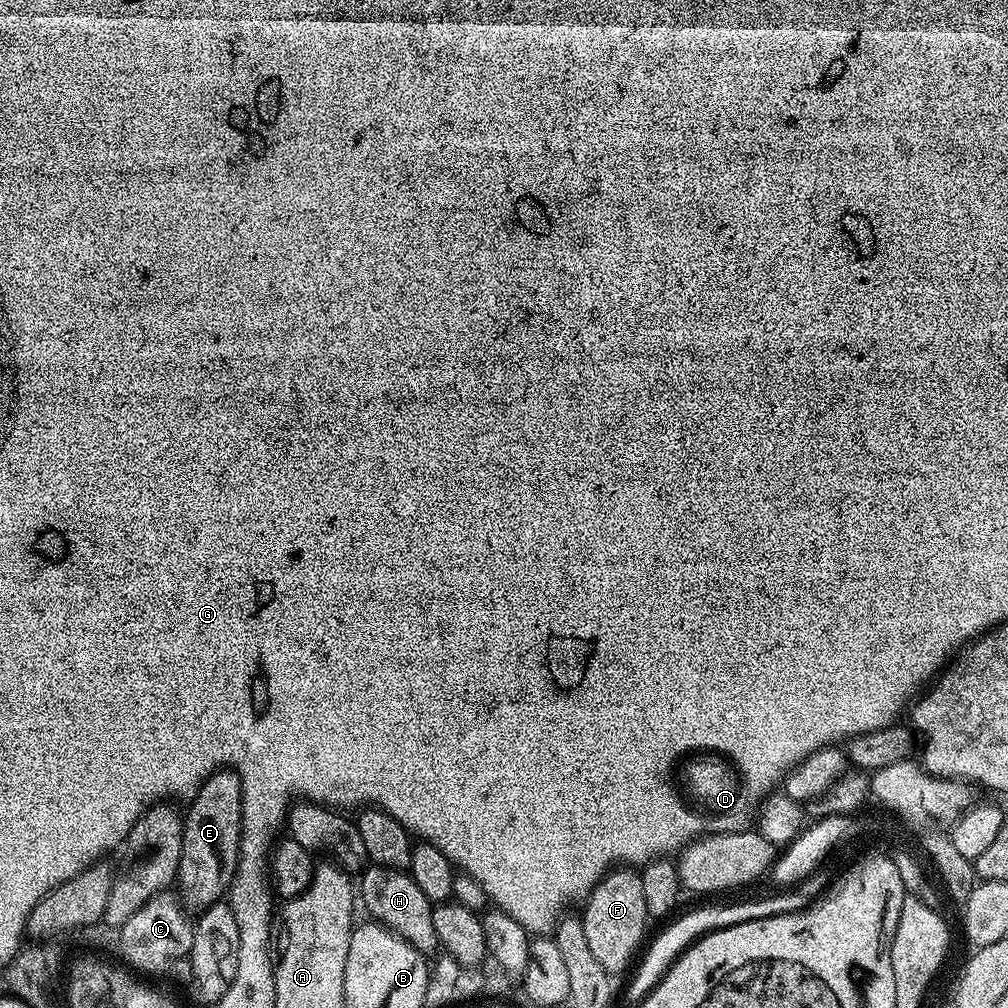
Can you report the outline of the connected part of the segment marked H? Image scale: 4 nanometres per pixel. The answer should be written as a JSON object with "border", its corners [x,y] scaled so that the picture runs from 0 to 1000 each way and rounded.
{"border":[[[369,857],[362,861],[355,869],[355,893],[359,901],[369,908],[366,910],[372,916],[386,921],[393,929],[407,935],[407,938],[422,946],[434,943],[435,934],[429,910],[430,894],[419,887],[419,879],[415,879],[415,875],[411,875],[404,864],[384,861],[378,857]]]}

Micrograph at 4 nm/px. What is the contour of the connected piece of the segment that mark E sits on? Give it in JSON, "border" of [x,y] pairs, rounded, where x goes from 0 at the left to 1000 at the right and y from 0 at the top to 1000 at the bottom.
{"border":[[[215,763],[193,785],[187,798],[187,808],[182,811],[181,847],[178,851],[175,881],[178,892],[184,902],[188,905],[198,905],[215,896],[226,883],[237,857],[239,831],[239,773],[230,763]]]}

